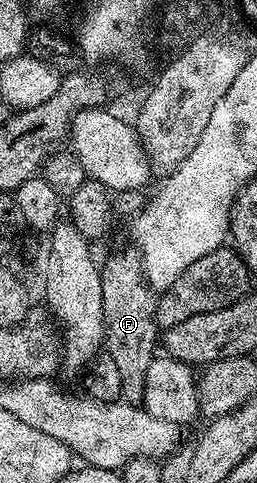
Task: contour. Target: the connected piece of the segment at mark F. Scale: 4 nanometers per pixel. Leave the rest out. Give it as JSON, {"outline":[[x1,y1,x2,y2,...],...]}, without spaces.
{"outline":[[133,247,118,249,100,265,102,274,102,306,104,307,104,352,112,355,116,371,120,371,121,400,129,405,142,405,145,395,145,376,149,364,156,356,155,345,160,339,160,326,156,320,158,297,146,282,142,270,142,256]]}

